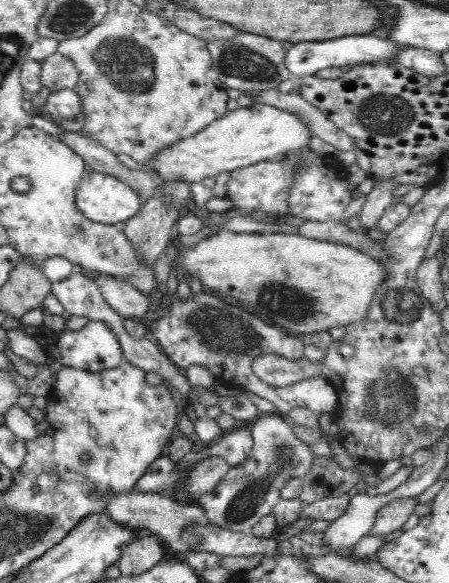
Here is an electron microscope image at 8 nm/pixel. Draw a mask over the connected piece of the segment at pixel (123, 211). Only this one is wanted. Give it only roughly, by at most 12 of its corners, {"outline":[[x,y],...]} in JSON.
{"outline":[[87,169],[76,190],[79,212],[117,224],[143,200],[133,187]]}

